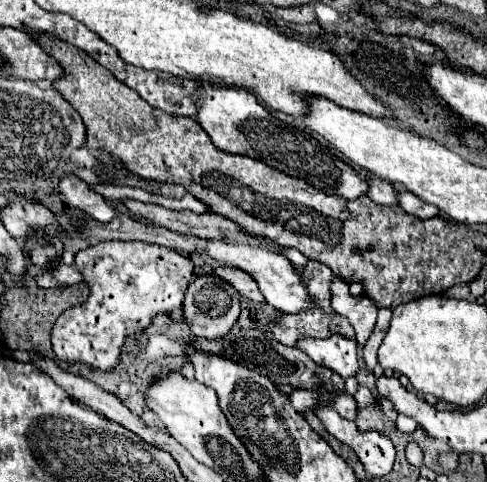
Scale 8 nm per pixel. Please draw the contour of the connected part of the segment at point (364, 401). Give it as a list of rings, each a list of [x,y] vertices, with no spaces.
[[[358,386],[358,390],[354,392],[354,400],[356,400],[356,404],[360,408],[364,408],[364,406],[368,406],[368,404],[374,402],[374,398],[372,398],[372,394],[370,394],[370,390],[366,386]]]

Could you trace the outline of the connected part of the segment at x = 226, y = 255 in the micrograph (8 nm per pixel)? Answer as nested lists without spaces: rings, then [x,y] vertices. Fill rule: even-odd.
[[[212,240],[208,244],[208,254],[220,262],[238,266],[240,270],[248,272],[258,282],[258,288],[264,294],[266,302],[284,314],[300,314],[302,310],[310,310],[310,306],[314,306],[314,300],[310,298],[310,292],[306,290],[302,272],[282,254],[270,252],[266,248],[254,248],[254,246],[244,246],[244,244],[226,244],[226,242],[218,242],[218,240]]]

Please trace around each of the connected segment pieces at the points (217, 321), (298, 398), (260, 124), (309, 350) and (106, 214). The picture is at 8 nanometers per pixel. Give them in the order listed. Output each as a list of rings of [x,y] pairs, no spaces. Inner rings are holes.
[[[204,274],[204,276],[198,276],[194,282],[190,282],[182,304],[182,312],[186,322],[192,328],[192,334],[202,338],[226,336],[240,316],[238,298],[240,294],[234,290],[234,286],[230,286],[228,282],[222,282],[222,278],[216,278],[216,274]]]
[[[294,390],[290,396],[288,396],[292,408],[296,412],[302,412],[302,410],[316,410],[316,402],[318,402],[318,394],[314,394],[312,390]]]
[[[208,88],[198,90],[194,100],[200,104],[198,122],[212,138],[214,146],[228,154],[250,156],[278,168],[294,178],[302,178],[326,194],[354,200],[368,192],[368,182],[342,158],[332,154],[330,144],[320,134],[310,134],[306,128],[290,126],[272,116],[254,94],[242,88]]]
[[[332,334],[326,340],[304,338],[296,346],[300,350],[304,350],[306,354],[310,354],[310,358],[314,362],[324,364],[326,368],[338,372],[344,380],[350,376],[356,376],[360,372],[360,362],[358,362],[354,340]]]
[[[64,174],[58,180],[58,194],[66,204],[84,210],[98,222],[110,222],[112,218],[116,218],[116,212],[106,204],[106,200],[102,200],[102,196],[96,194],[90,184],[74,174]]]

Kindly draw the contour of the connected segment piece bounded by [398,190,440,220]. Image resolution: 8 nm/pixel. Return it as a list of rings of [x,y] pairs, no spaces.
[[[402,190],[398,192],[398,204],[400,204],[400,208],[404,208],[408,214],[414,214],[416,218],[422,218],[422,220],[434,218],[434,216],[440,214],[440,210],[438,210],[436,206],[430,206],[430,204],[426,204],[426,202],[422,202],[420,198],[414,198],[414,194],[410,194],[410,192],[404,192],[404,194],[402,194]]]

